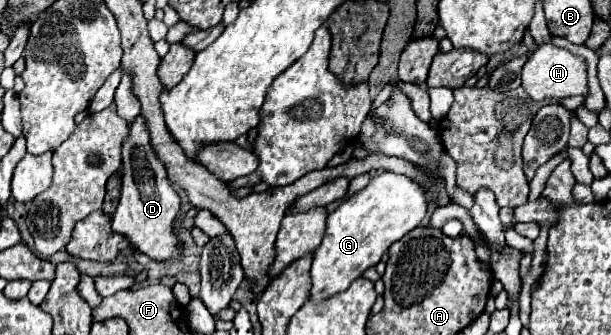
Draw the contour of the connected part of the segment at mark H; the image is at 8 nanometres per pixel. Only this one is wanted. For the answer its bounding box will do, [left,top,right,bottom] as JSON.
[522,44,588,100]

